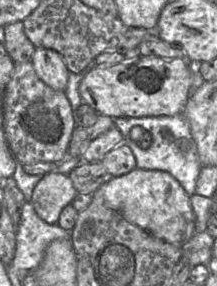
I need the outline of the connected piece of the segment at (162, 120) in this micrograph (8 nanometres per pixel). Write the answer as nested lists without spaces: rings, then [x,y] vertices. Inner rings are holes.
[[[183,114],[174,116],[120,117],[114,119],[115,127],[119,129],[136,158],[136,167],[146,170],[162,170],[175,177],[189,196],[196,194],[196,184],[201,170],[197,144],[192,136],[188,121]],[[133,126],[141,126],[152,134],[152,144],[142,149],[129,139]]]

